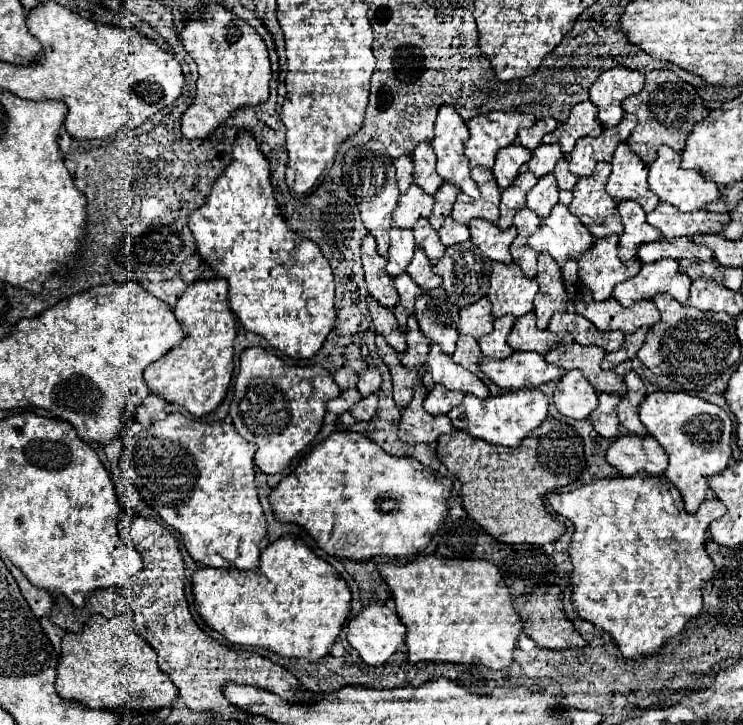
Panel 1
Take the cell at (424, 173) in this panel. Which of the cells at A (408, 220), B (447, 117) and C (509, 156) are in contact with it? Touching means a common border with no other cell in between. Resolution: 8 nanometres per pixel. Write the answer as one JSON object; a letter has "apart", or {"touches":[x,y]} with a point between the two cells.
{"A":{"touches":[423,190]},"B":{"touches":[435,163]},"C":"apart"}

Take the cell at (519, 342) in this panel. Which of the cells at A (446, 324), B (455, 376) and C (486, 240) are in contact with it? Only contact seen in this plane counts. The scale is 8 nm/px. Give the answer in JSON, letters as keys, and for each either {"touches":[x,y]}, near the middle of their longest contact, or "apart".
{"A":"apart","B":"apart","C":"apart"}

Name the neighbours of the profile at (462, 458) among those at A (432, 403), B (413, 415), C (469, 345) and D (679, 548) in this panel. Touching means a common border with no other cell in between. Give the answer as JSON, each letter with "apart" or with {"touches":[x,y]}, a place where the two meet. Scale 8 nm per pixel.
{"A":"apart","B":{"touches":[442,435]},"C":"apart","D":{"touches":[549,492]}}

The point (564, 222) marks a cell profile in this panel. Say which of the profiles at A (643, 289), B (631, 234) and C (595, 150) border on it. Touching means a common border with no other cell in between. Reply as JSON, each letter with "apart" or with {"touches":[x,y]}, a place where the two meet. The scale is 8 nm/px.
{"A":"apart","B":"apart","C":"apart"}

